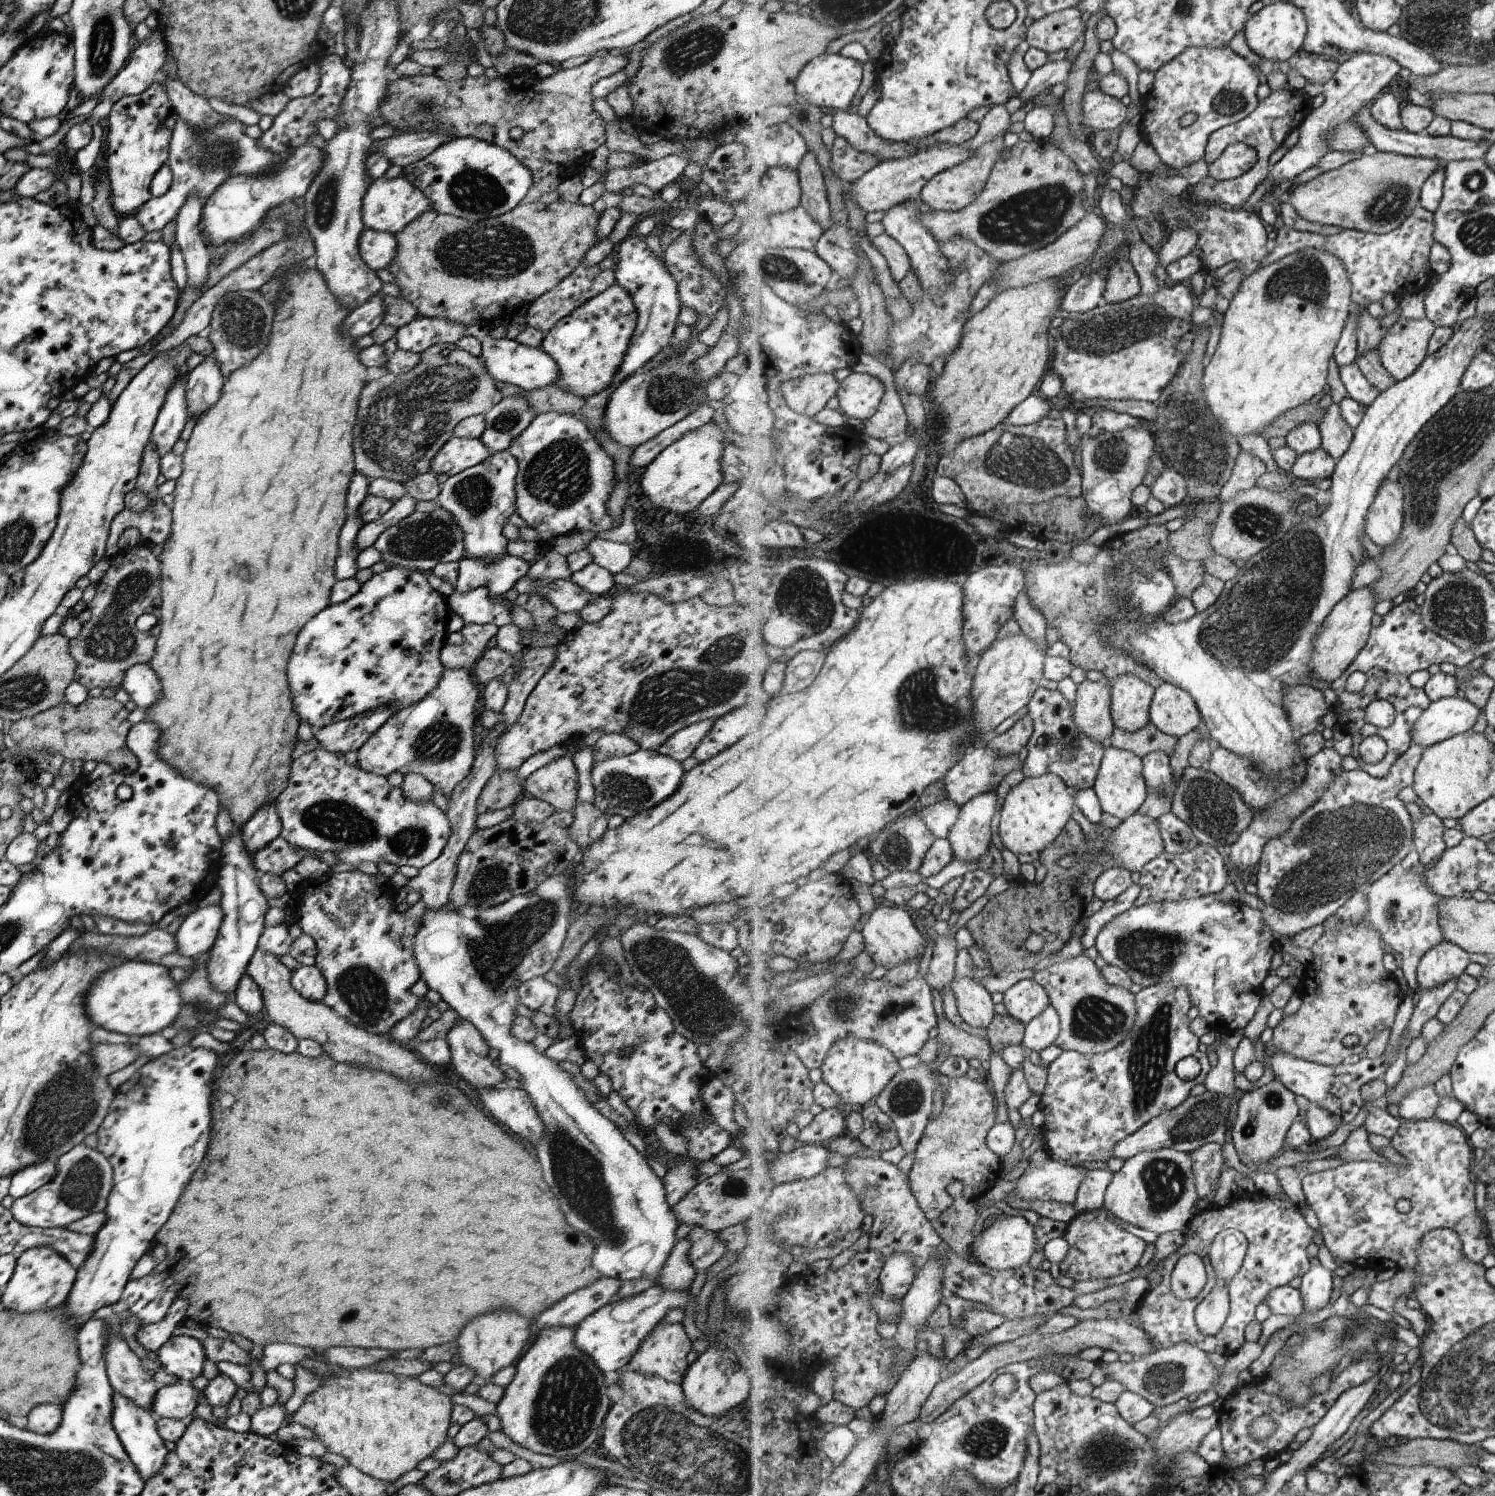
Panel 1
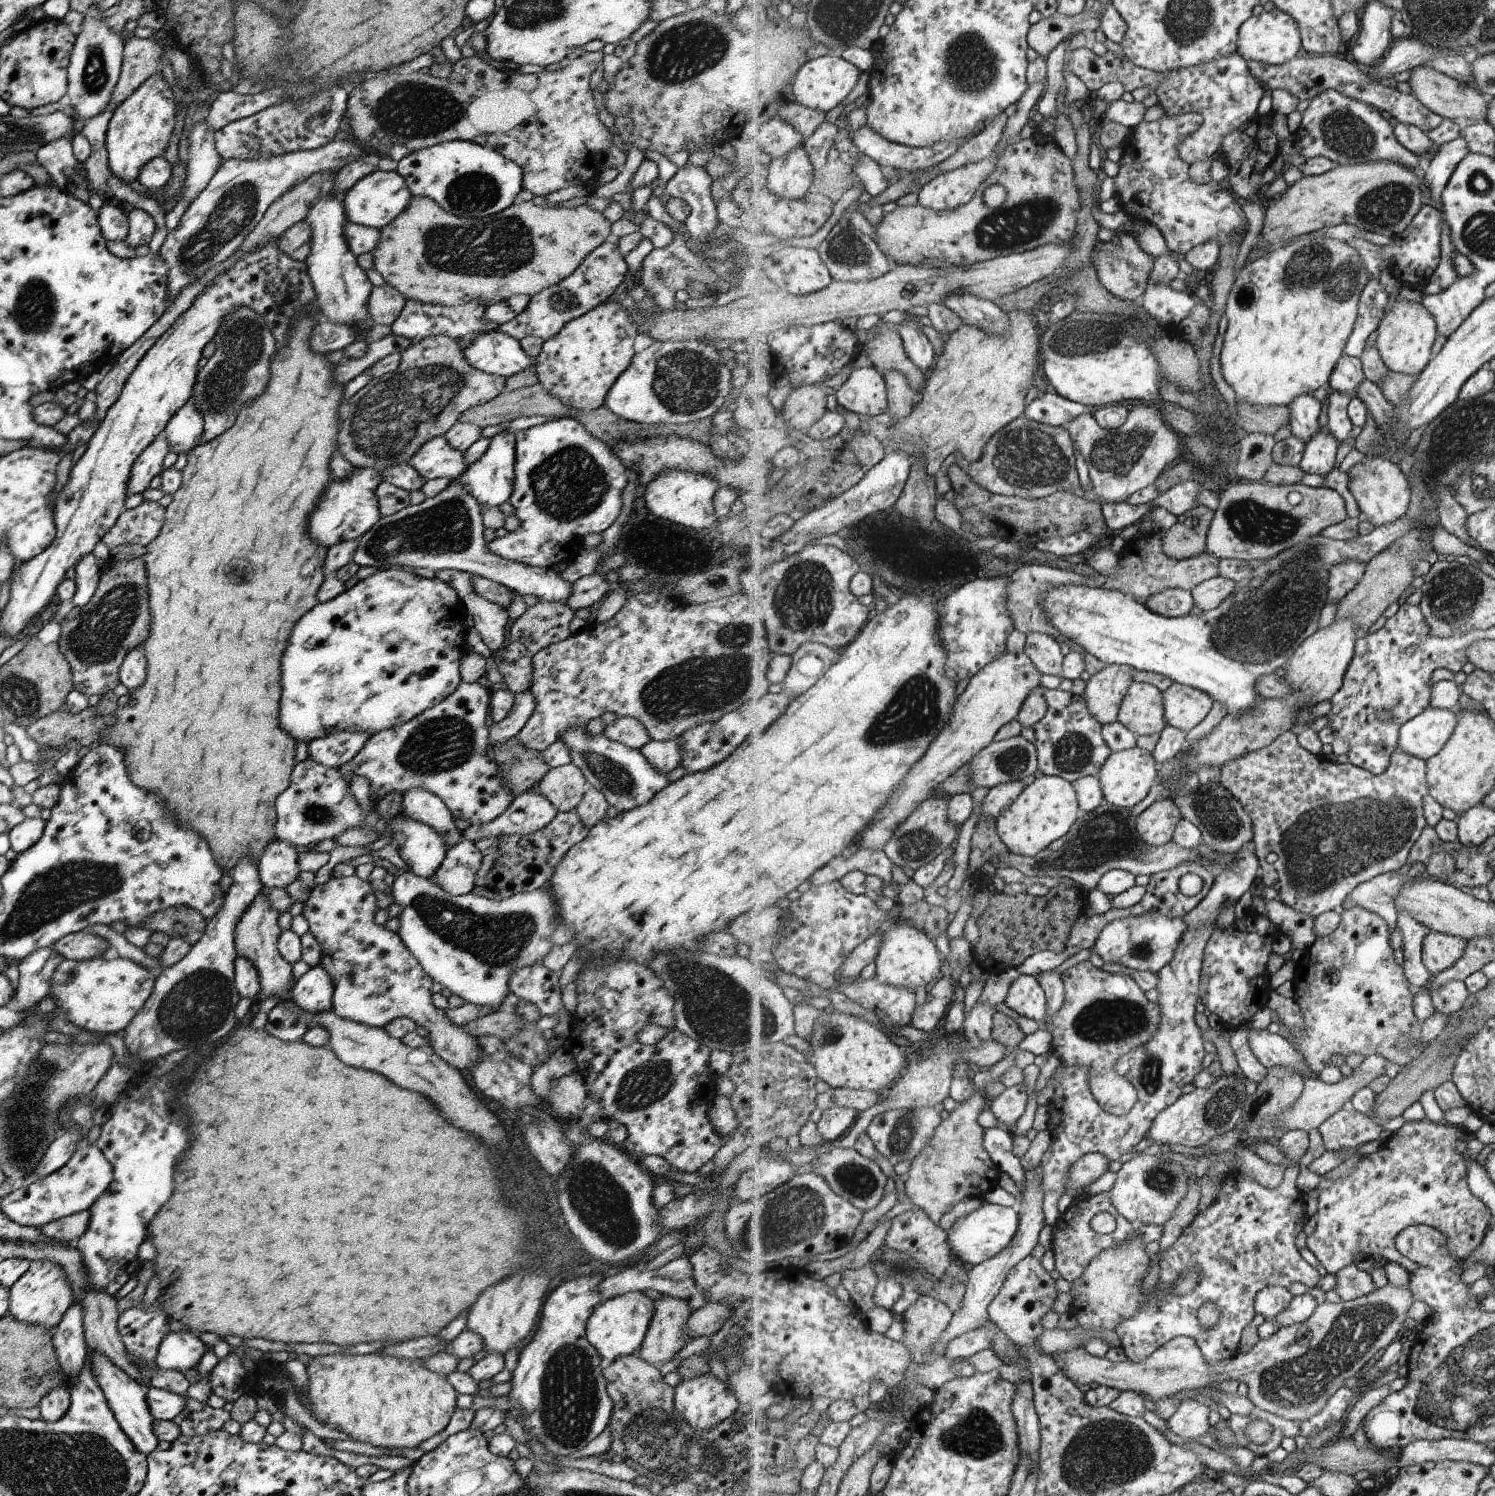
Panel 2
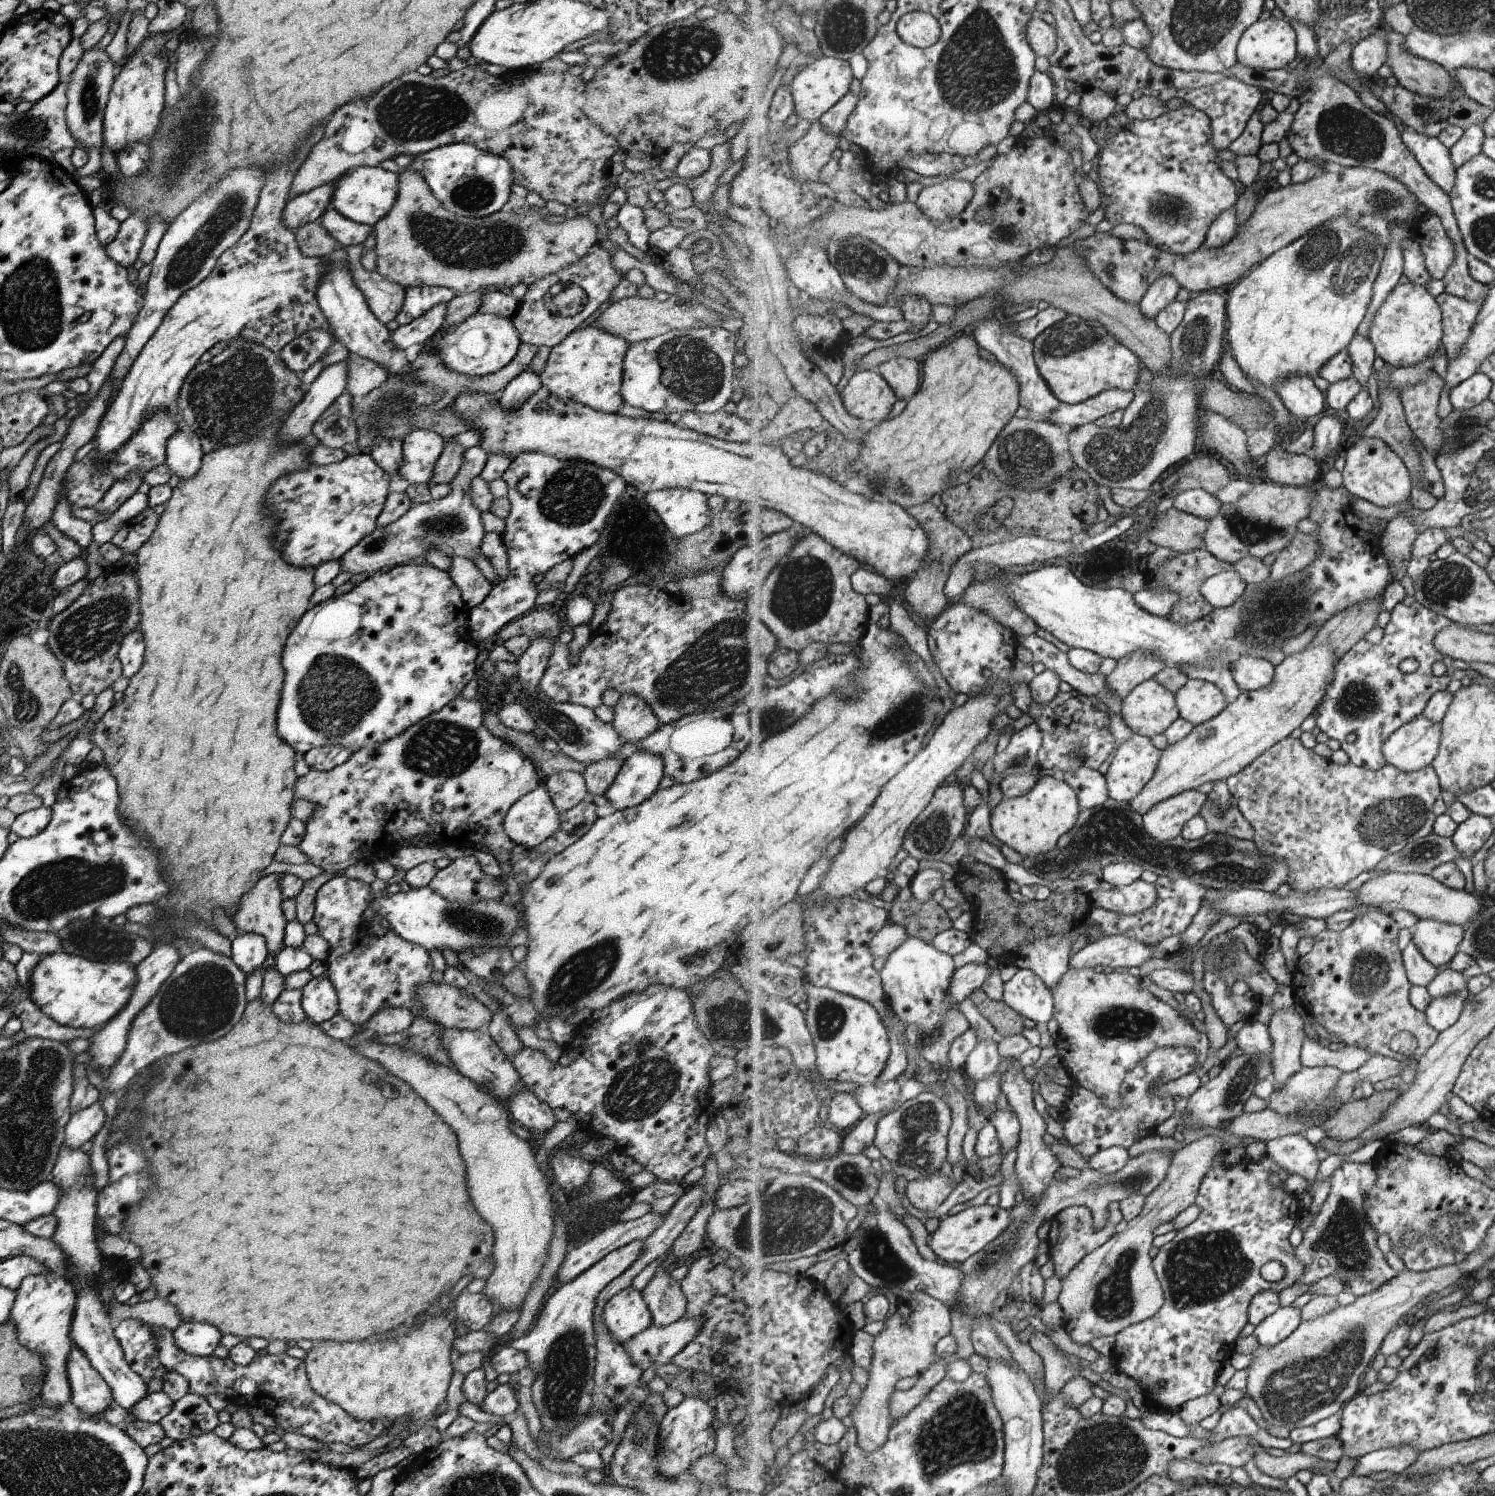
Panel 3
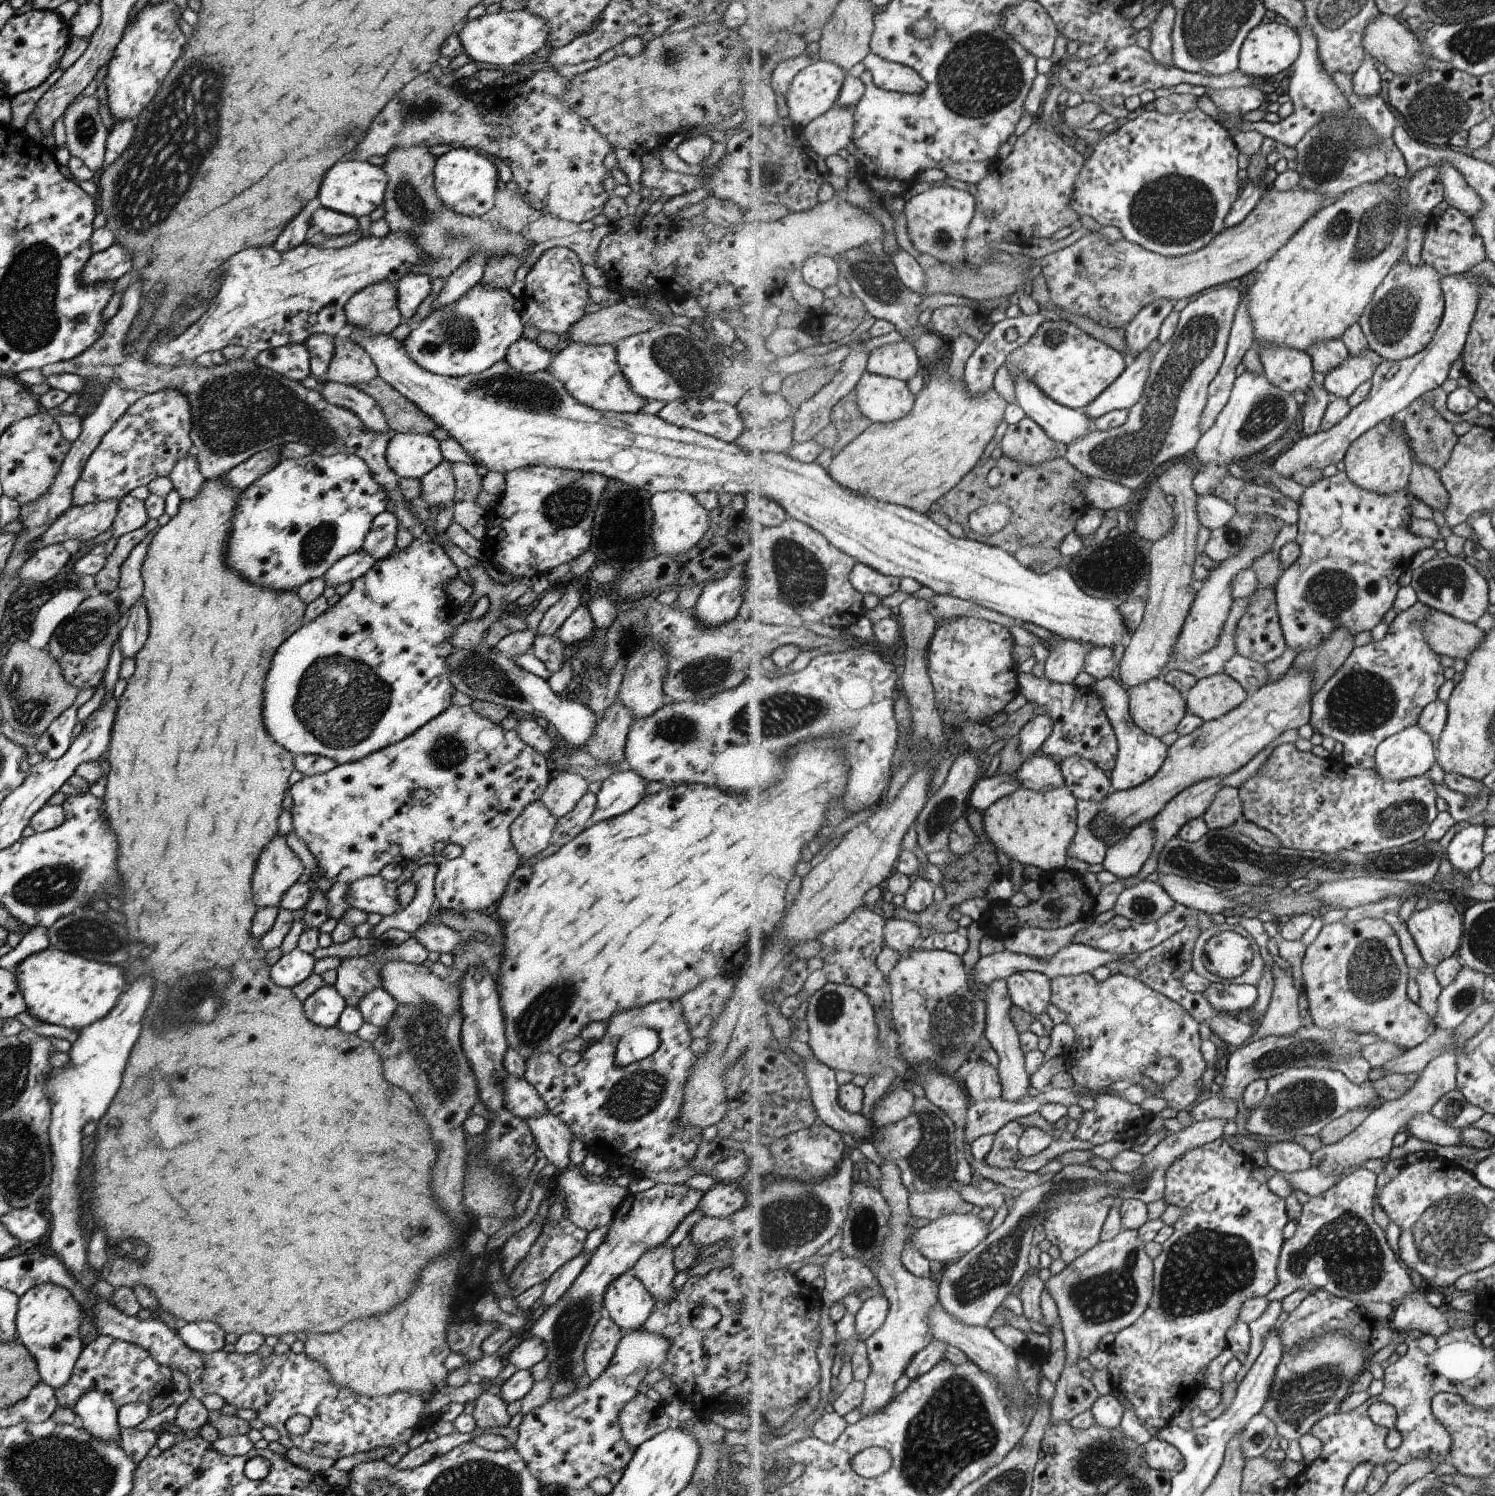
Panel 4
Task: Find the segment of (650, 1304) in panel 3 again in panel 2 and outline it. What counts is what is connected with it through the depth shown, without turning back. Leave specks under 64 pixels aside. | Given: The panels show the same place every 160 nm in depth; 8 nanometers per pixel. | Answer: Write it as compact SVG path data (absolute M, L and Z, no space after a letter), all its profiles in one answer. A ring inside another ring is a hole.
M661 1295L654 1300L654 1314L636 1355L650 1365L671 1360L687 1343L683 1326L692 1311L683 1300Z

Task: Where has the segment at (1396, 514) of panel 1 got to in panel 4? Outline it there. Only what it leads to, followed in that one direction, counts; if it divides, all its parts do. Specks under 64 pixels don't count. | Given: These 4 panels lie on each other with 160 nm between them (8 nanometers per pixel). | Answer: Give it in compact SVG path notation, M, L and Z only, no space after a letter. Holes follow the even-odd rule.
M1390 417L1353 442L1347 450L1342 467L1355 485L1377 494L1395 494L1410 486L1414 470L1414 452L1407 444L1407 439L1403 438L1401 428L1403 426L1397 424L1395 417Z

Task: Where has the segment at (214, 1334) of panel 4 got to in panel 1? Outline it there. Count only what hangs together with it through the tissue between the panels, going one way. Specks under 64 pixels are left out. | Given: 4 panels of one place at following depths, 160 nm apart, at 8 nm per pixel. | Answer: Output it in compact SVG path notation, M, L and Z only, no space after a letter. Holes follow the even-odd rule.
M187 1336L170 1337L158 1349L154 1357L161 1363L161 1367L165 1372L173 1374L179 1379L179 1383L190 1383L196 1377L199 1377L202 1374L203 1362L206 1360L201 1342Z

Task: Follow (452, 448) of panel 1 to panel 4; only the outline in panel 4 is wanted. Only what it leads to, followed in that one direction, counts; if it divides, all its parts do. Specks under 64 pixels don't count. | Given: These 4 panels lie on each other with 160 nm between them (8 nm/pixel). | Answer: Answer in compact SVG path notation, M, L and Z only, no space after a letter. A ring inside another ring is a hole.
M394 433L385 450L385 462L399 479L418 480L441 460L439 441L428 434Z

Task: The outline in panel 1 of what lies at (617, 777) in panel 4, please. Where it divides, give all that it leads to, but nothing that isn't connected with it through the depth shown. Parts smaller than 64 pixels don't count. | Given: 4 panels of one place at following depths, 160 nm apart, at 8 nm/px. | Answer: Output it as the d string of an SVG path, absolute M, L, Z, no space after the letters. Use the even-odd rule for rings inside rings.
M711 718L701 720L675 732L670 738L667 738L667 741L657 746L654 752L681 763L685 758L692 756L696 745L713 726L713 721Z

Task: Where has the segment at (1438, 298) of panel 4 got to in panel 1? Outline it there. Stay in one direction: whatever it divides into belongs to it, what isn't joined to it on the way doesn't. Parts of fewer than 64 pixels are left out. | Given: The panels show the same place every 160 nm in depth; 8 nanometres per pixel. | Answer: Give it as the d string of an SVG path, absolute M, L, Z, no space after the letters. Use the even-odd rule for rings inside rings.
M1425 315L1420 319L1400 320L1382 341L1378 348L1382 364L1397 381L1406 381L1426 361L1429 356L1430 341L1434 337L1437 326Z

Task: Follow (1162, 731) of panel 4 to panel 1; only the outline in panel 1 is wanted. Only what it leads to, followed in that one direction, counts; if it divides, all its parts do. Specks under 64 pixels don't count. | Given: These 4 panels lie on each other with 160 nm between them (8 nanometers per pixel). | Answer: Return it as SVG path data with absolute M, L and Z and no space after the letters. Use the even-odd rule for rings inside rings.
M1135 674L1112 679L1112 718L1119 729L1137 733L1151 721L1151 706L1156 689Z

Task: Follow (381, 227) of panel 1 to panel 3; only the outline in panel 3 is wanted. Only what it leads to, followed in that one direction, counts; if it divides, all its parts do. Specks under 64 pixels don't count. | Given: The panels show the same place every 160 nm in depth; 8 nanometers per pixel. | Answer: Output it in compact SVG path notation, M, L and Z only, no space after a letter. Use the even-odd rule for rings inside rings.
M379 166L353 168L353 170L349 170L349 174L345 172L339 180L332 183L333 194L331 194L329 207L343 218L371 227L379 221L379 218L382 218L391 210L391 206L395 204L397 190L399 190L399 176L397 176L397 173L386 172Z

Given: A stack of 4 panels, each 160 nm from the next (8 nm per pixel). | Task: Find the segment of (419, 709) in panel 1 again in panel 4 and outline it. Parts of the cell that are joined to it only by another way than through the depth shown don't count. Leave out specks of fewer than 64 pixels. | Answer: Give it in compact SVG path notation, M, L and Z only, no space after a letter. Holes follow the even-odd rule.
M451 704L441 714L431 718L426 724L417 728L415 732L409 734L400 742L381 748L376 752L371 752L371 754L367 754L367 756L363 756L363 758L355 760L355 762L337 765L328 772L303 777L299 782L295 782L287 790L292 801L293 829L291 832L304 842L307 850L317 862L317 869L323 874L323 878L327 882L331 882L331 884L337 882L351 883L365 876L378 875L380 870L387 864L404 865L413 862L419 865L435 864L437 873L435 874L433 896L439 902L439 912L451 910L457 914L463 911L488 913L499 902L499 898L502 898L505 886L507 886L511 874L517 870L522 858L511 845L509 826L527 804L531 804L531 802L537 801L541 797L550 780L549 770L547 757L536 752L527 744L523 744L517 738L515 729L503 730L499 725L492 724L489 720L476 714L470 705L458 706ZM447 844L456 845L461 851L460 856L455 859L443 858L441 850Z

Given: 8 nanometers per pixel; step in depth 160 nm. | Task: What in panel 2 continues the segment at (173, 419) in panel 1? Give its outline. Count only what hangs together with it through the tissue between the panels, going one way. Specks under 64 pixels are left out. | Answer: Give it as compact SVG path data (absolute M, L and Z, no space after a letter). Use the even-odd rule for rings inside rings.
M160 434L139 454L138 458L135 458L125 486L125 494L131 496L143 493L149 487L151 479L162 472L163 460L169 452L167 440Z

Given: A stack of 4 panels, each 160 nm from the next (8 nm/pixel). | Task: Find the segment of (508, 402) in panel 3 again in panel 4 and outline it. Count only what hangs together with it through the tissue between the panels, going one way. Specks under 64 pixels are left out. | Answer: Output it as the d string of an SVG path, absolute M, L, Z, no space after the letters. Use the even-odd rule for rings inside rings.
M521 336L517 342L513 342L507 348L504 360L515 372L535 374L551 364L551 354L545 348L537 346L536 341Z

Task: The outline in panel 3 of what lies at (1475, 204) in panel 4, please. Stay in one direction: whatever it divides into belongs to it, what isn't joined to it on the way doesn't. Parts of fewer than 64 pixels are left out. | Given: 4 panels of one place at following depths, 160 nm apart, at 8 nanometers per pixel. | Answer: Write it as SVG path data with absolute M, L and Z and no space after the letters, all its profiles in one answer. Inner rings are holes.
M1411 127L1402 132L1402 138L1433 182L1451 195L1458 170L1453 164L1451 150L1438 137L1416 132Z

